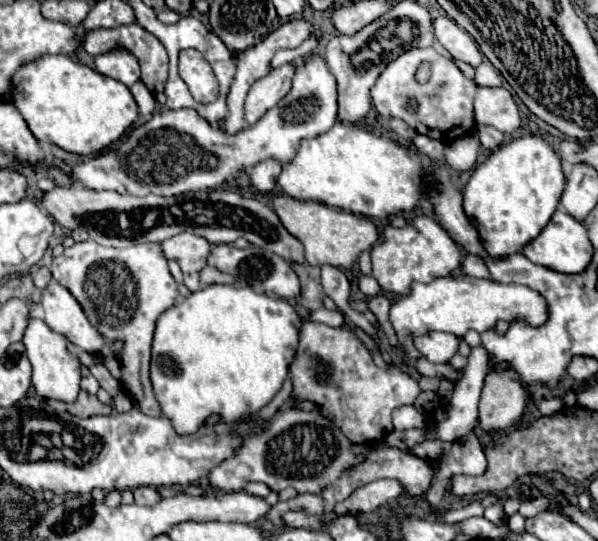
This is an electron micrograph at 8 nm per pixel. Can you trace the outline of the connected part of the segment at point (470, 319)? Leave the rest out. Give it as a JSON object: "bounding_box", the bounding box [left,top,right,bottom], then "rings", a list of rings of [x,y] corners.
{"bounding_box":[390,273,548,359],"rings":[[[460,273],[434,279],[432,283],[414,283],[412,291],[406,297],[398,299],[390,309],[390,321],[400,337],[404,353],[412,359],[418,359],[420,355],[412,343],[416,335],[424,335],[428,331],[444,331],[462,339],[466,331],[474,329],[484,333],[486,329],[492,329],[500,319],[506,323],[524,321],[530,327],[540,327],[548,321],[546,299],[526,285],[504,285],[490,278],[474,279]]]}

